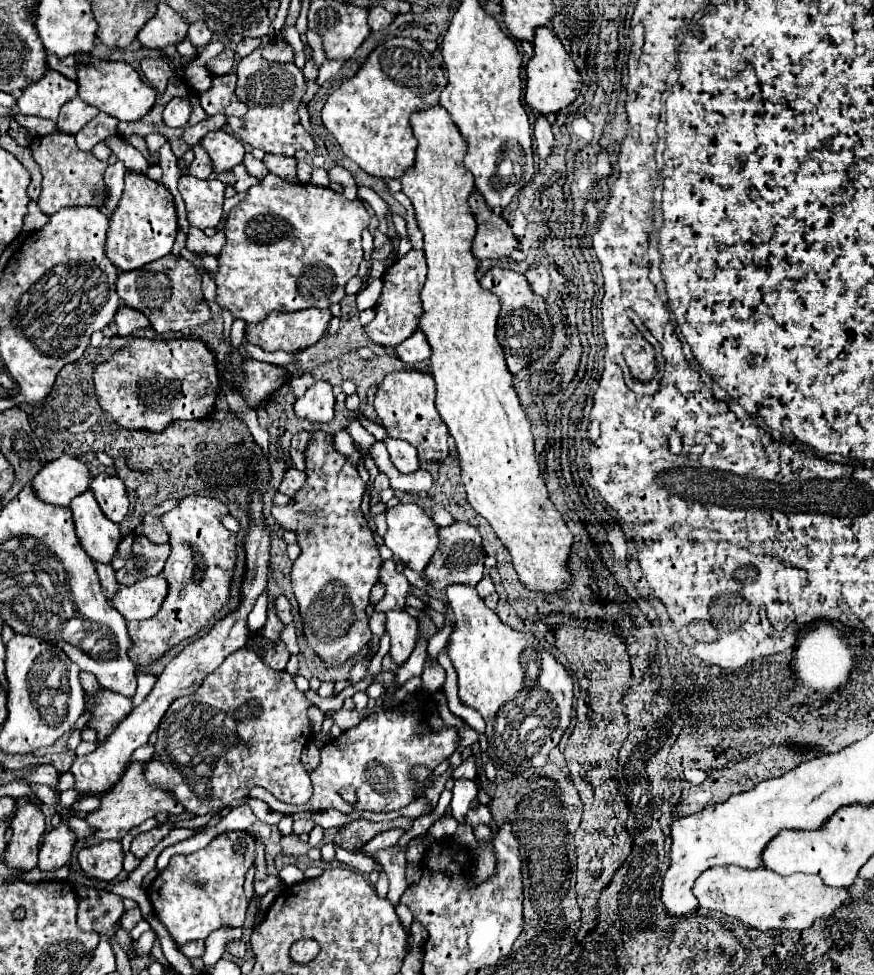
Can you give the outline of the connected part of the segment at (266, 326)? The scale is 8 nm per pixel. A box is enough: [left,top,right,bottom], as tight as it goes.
[246,310,332,352]

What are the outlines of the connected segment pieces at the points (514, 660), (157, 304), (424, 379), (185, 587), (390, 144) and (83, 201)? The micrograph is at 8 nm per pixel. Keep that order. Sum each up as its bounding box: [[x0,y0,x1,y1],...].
[[446,586,574,772],[116,254,212,334],[374,370,450,462],[128,496,236,666],[322,38,448,178],[30,133,108,216]]

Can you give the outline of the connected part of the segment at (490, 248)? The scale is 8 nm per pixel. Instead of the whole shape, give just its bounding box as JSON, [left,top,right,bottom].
[468,190,518,260]

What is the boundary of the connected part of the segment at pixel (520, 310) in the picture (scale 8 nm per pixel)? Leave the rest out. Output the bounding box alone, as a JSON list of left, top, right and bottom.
[480,268,552,374]

